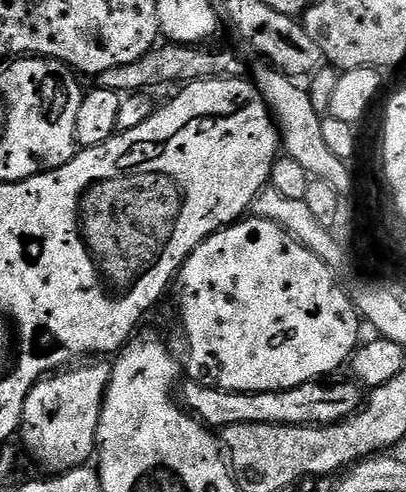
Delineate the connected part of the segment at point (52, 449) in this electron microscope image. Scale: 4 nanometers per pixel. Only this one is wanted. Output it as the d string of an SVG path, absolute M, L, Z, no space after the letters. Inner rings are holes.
M88 361L88 362L85 362L83 365L76 365L76 366L73 366L71 369L64 369L64 370L61 370L59 373L53 373L53 374L41 379L40 382L37 383L36 388L34 388L34 390L32 392L30 392L29 395L26 397L26 405L24 406L24 418L22 420L22 436L24 435L24 443L25 443L25 444L23 443L23 446L26 448L26 451L27 451L26 446L28 446L29 453L32 454L33 457L36 458L37 461L40 462L41 465L44 466L46 470L48 470L48 471L45 471L45 472L48 472L48 473L63 473L63 472L66 472L66 471L73 471L74 468L76 468L76 467L85 466L85 464L87 464L89 462L88 458L90 458L91 455L92 455L92 458L93 458L94 452L97 450L96 434L98 433L98 421L100 420L100 414L102 413L102 405L104 404L104 394L107 393L107 391L108 391L108 382L110 381L111 376L112 376L112 368L111 368L111 366L109 366L109 364L107 362L104 362L104 361Z

